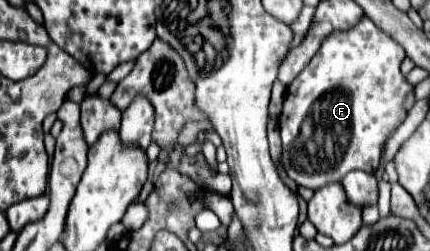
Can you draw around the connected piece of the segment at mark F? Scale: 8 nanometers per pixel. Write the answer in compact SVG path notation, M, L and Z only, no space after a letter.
M368 17L348 31L334 31L322 41L322 47L302 73L288 87L284 109L278 119L282 137L282 169L300 187L318 189L330 183L342 183L348 171L360 169L376 173L380 163L380 147L386 137L406 119L402 107L406 93L412 85L400 73L400 63L406 57L404 49L384 31L380 31Z

